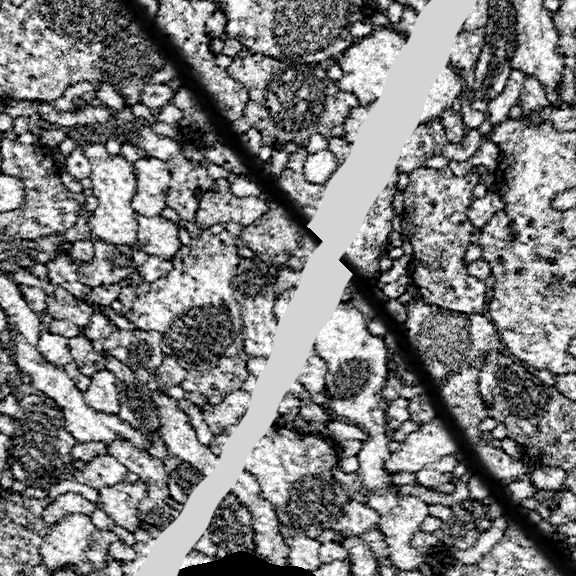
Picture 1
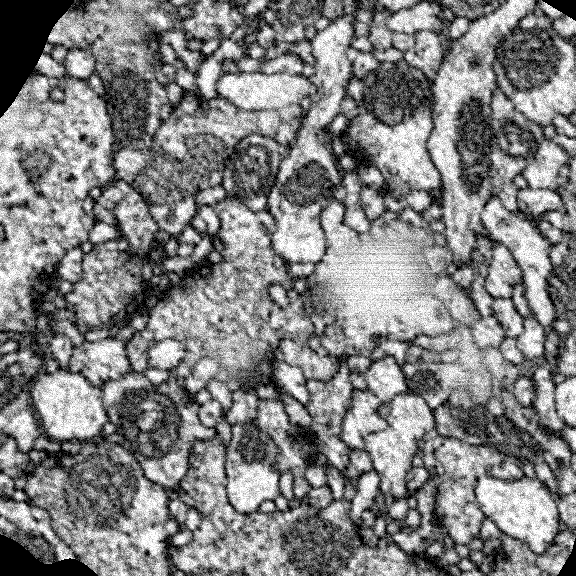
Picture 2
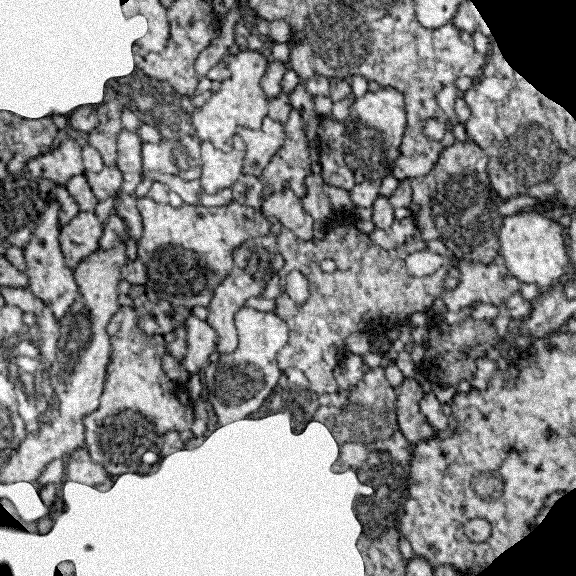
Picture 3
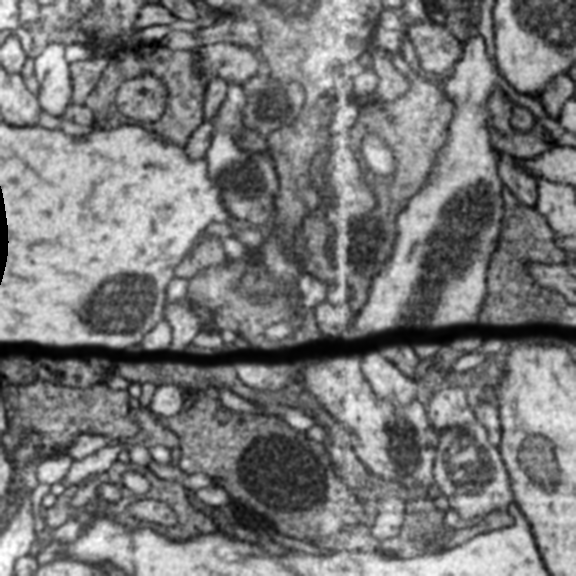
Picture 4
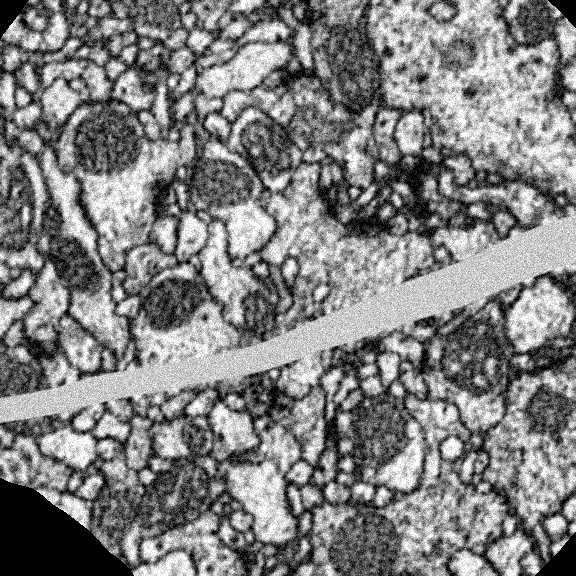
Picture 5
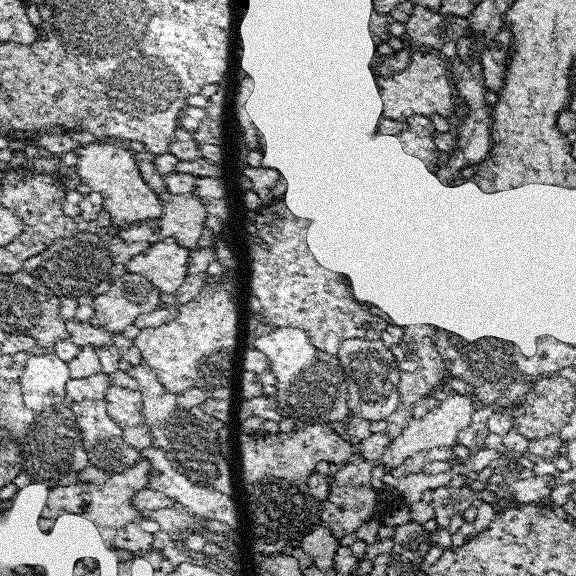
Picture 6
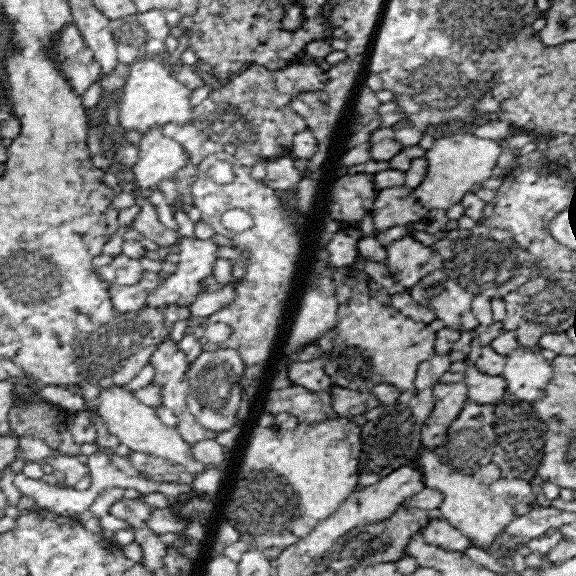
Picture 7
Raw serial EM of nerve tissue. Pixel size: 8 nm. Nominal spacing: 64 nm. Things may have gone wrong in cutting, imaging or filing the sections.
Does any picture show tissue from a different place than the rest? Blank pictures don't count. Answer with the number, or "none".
4

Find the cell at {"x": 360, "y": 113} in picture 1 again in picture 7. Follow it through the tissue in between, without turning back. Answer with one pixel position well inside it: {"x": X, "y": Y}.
{"x": 159, "y": 159}

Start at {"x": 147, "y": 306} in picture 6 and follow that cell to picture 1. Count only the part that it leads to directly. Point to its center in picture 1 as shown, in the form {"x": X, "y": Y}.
{"x": 112, "y": 263}

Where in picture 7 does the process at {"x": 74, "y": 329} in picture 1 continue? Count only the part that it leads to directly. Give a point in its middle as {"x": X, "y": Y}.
{"x": 506, "y": 343}

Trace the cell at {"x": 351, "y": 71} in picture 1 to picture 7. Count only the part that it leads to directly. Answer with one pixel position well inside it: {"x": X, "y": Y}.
{"x": 151, "y": 97}

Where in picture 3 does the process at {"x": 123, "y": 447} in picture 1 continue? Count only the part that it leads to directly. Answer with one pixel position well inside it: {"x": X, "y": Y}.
{"x": 43, "y": 337}

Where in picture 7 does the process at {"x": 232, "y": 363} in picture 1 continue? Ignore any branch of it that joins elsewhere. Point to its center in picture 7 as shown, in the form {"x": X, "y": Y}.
{"x": 347, "y": 404}

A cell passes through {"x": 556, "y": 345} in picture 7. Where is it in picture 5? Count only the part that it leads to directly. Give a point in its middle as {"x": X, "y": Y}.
{"x": 88, "y": 490}

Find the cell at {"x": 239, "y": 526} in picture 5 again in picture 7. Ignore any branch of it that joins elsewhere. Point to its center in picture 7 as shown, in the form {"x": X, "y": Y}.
{"x": 474, "y": 206}

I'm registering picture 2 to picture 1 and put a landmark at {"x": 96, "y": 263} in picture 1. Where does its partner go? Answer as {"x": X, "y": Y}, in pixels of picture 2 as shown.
{"x": 447, "y": 390}

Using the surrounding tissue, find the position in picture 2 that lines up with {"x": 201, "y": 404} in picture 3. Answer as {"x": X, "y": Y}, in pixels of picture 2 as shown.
{"x": 335, "y": 151}

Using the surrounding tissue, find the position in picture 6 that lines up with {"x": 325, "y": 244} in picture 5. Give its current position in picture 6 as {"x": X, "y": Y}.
{"x": 315, "y": 270}

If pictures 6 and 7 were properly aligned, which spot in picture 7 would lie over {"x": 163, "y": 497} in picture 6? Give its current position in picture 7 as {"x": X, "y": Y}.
{"x": 416, "y": 493}

